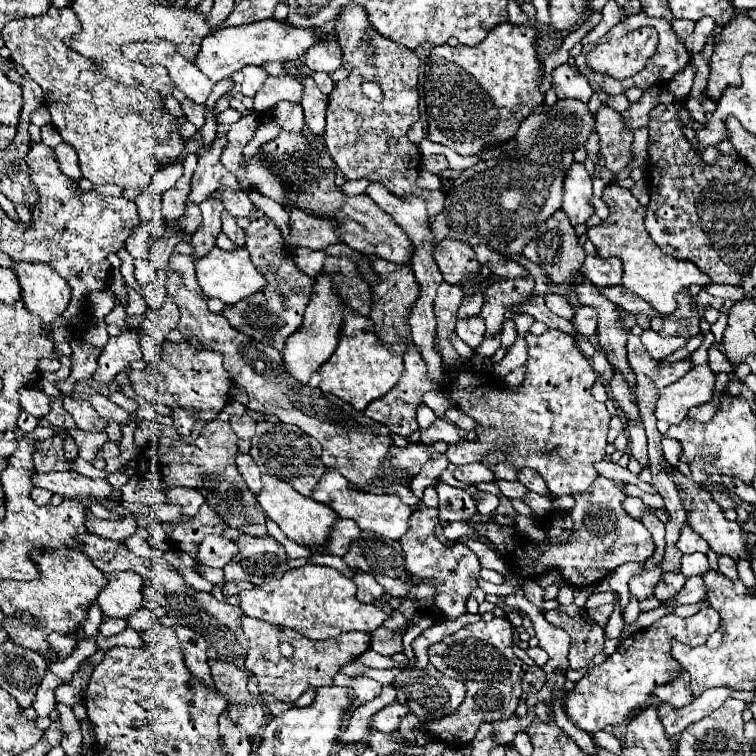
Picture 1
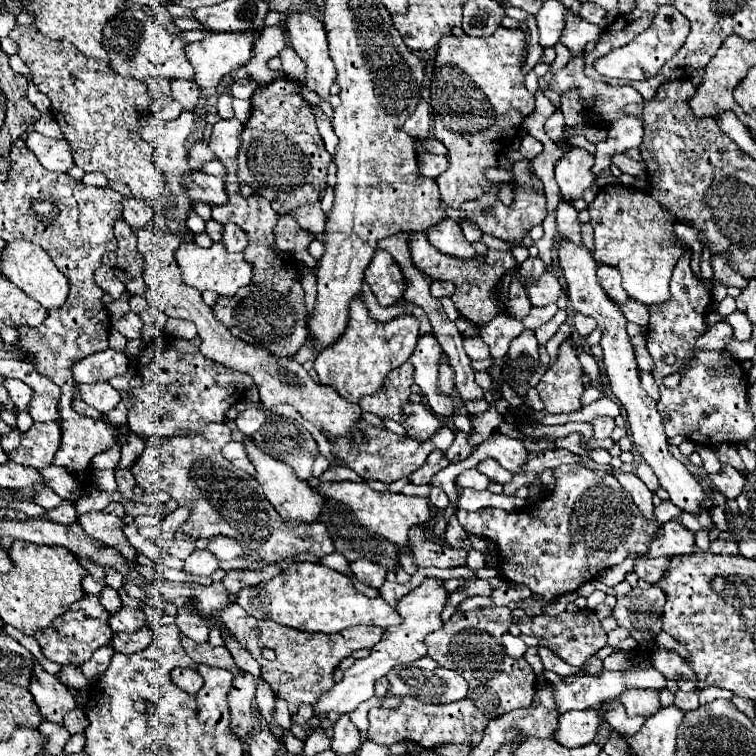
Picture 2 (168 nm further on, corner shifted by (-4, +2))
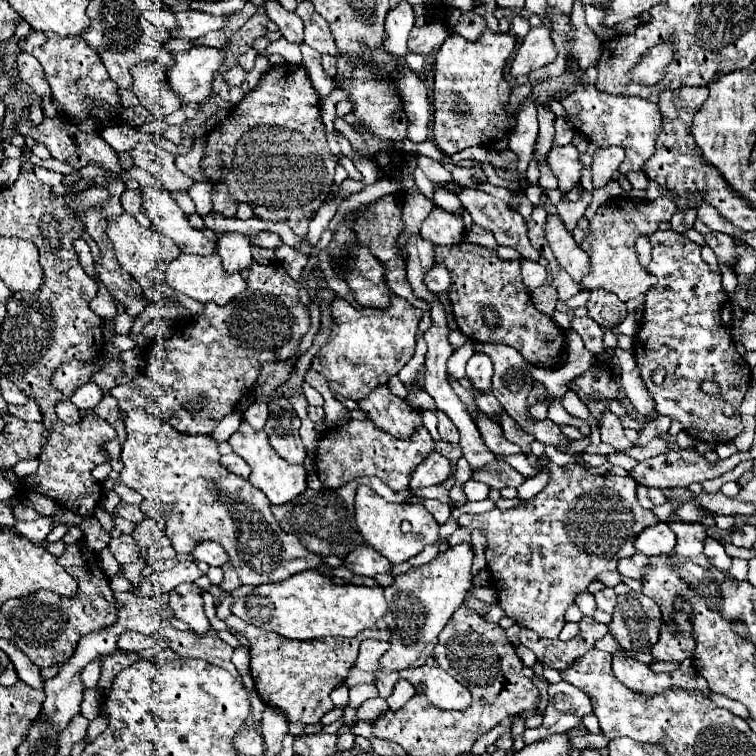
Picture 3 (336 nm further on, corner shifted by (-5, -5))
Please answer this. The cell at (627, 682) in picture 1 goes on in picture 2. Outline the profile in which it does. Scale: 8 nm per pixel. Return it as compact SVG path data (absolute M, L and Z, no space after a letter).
M595 709L565 713L559 717L555 739L565 747L587 745L595 739L599 723L601 723L601 715Z

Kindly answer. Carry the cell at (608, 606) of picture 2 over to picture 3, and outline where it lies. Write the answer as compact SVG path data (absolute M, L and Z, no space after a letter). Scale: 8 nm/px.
M606 588L606 590L598 592L598 594L596 594L596 604L598 604L598 608L602 608L604 612L612 614L612 612L614 612L614 606L616 606L616 594L614 594L614 590L612 590L612 588Z

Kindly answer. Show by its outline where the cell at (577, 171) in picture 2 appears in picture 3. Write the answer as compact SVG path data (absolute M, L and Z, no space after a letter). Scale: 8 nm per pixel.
M568 144L568 146L554 146L546 156L554 176L558 178L558 190L562 194L568 194L582 178L584 164L580 162L580 152Z

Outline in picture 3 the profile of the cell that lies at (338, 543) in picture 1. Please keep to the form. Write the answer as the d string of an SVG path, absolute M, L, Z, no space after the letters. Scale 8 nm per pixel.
M144 410L126 412L124 424L128 438L122 444L122 462L126 466L120 474L122 484L144 496L140 510L162 526L178 554L190 554L194 550L194 544L200 544L202 540L214 540L228 552L230 562L234 564L242 584L254 586L286 580L292 574L318 568L324 562L322 556L310 552L302 544L302 540L298 540L298 536L282 530L272 514L272 504L266 494L254 488L248 480L234 476L226 468L222 468L218 442L212 436L190 436L176 432L170 424L158 422Z

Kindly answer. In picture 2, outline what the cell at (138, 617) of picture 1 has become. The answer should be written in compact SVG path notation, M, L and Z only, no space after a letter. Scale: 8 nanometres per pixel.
M145 625L143 629L139 629L137 633L117 633L113 639L111 639L111 647L115 649L115 653L137 653L141 649L145 649L153 639L153 633L151 629Z

